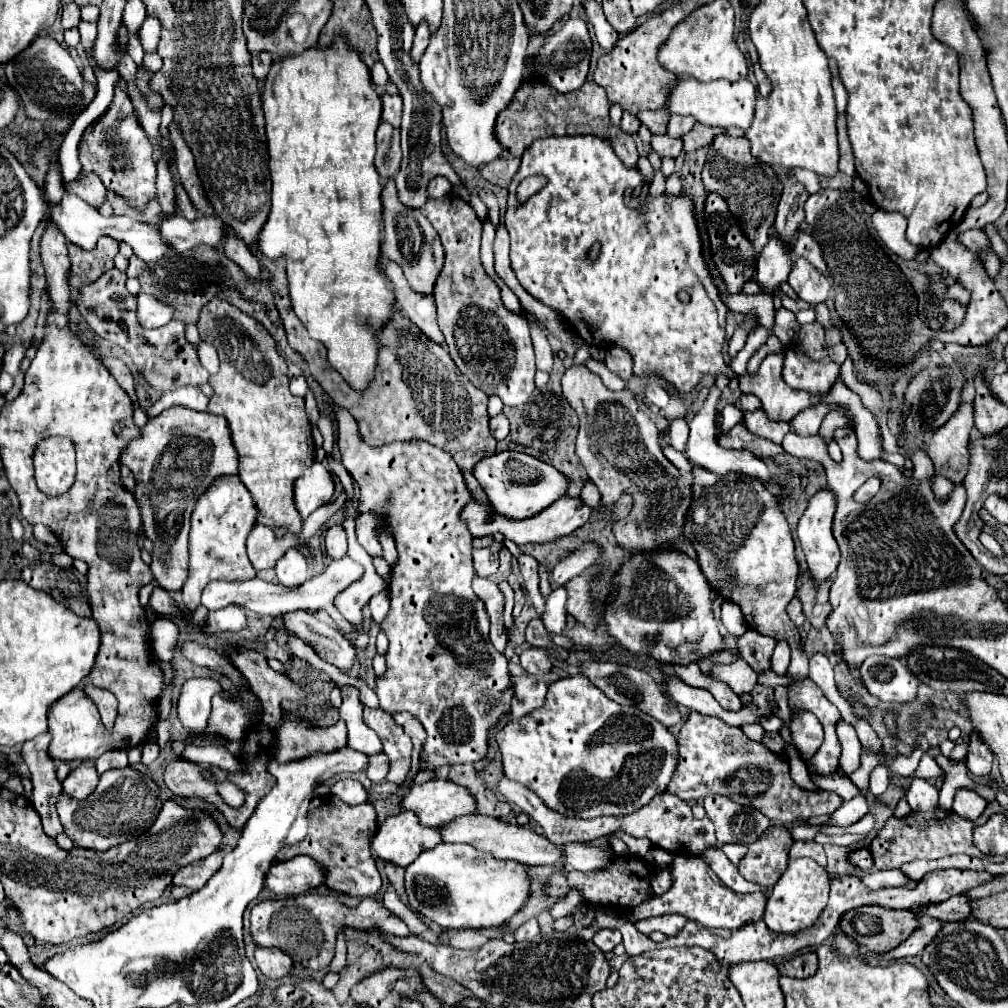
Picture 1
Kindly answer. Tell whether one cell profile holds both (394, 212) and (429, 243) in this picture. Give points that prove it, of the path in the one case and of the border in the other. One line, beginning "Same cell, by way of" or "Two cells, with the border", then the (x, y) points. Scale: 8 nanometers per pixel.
Same cell, by way of (421, 219), (429, 236)

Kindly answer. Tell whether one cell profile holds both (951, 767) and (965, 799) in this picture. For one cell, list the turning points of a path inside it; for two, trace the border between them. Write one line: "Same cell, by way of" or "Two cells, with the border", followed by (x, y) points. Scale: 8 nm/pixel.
Two cells, with the border (951, 811), (956, 792), (960, 788), (969, 788)

